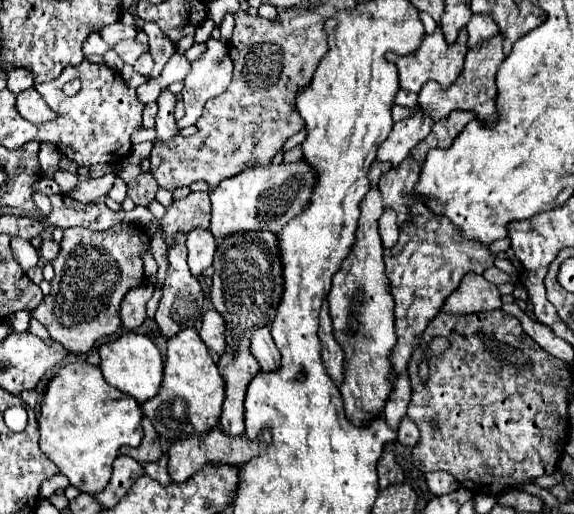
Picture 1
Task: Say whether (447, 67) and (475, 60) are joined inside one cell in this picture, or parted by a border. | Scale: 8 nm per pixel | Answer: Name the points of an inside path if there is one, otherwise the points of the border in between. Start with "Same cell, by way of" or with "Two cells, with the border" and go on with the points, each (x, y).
Two cells, with the border (418, 94), (421, 88), (430, 81), (438, 82), (445, 88), (451, 86), (464, 68), (464, 59), (468, 49)

